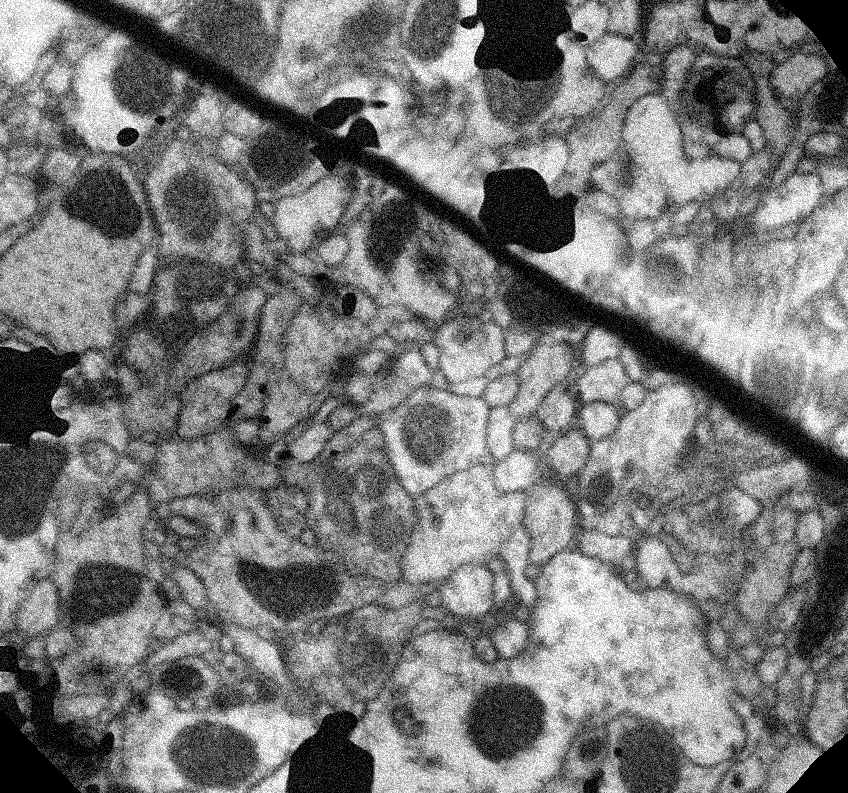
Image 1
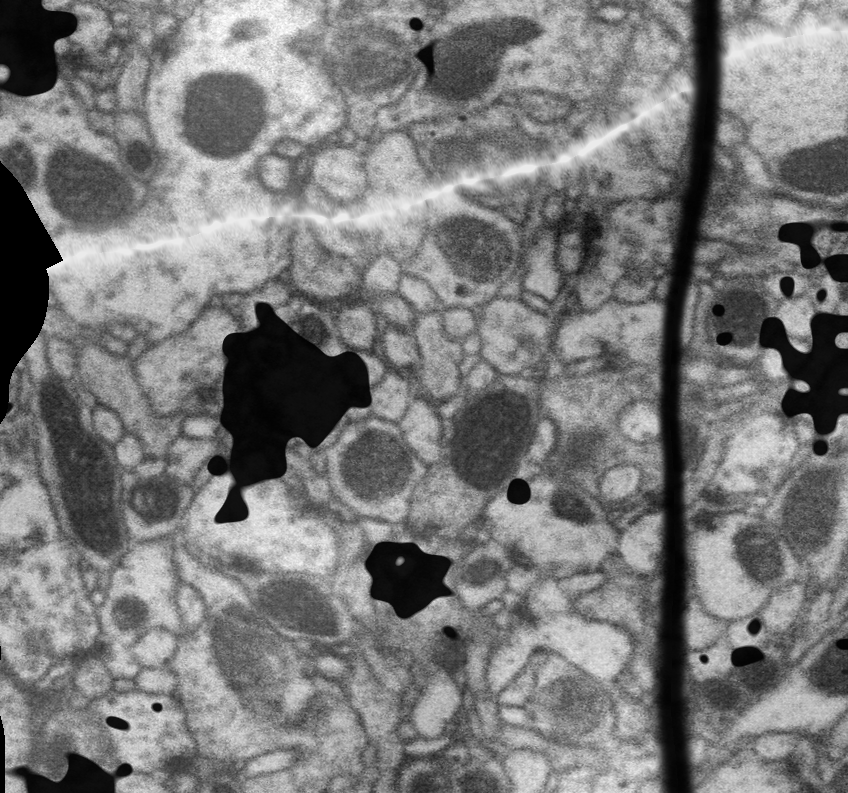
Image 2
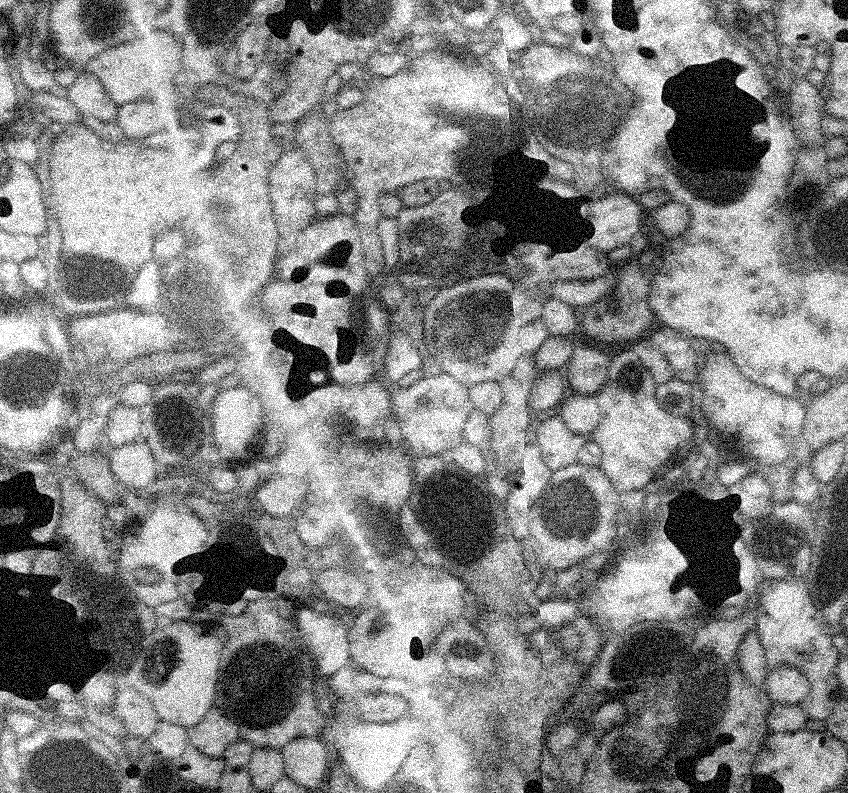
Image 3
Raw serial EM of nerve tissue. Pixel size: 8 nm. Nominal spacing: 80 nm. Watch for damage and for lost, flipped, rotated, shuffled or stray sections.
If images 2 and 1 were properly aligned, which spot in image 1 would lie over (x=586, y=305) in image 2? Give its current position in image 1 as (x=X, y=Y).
(x=396, y=319)

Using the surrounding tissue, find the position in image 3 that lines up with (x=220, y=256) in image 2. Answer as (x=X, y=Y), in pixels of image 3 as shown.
(x=712, y=302)

